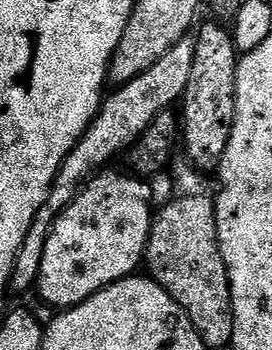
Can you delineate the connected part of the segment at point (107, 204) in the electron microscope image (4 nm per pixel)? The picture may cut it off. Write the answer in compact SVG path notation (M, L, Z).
M105 170L92 177L78 191L72 204L63 209L58 214L57 221L53 223L35 285L35 292L38 292L51 307L57 308L53 310L79 306L99 290L120 280L126 280L140 269L137 267L142 267L145 248L149 245L149 232L153 229L154 198L149 193L149 185L144 179L125 170L124 172L109 171L113 170Z

